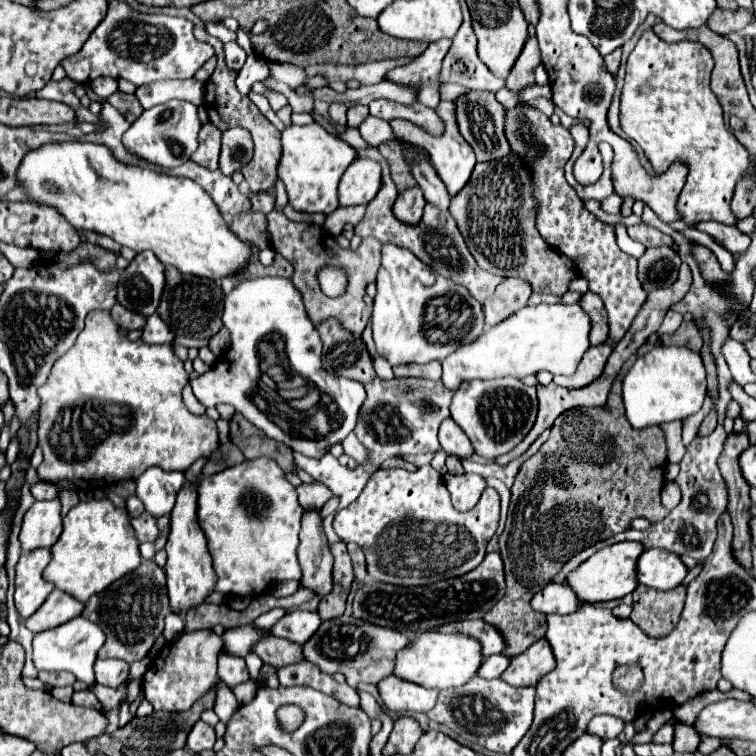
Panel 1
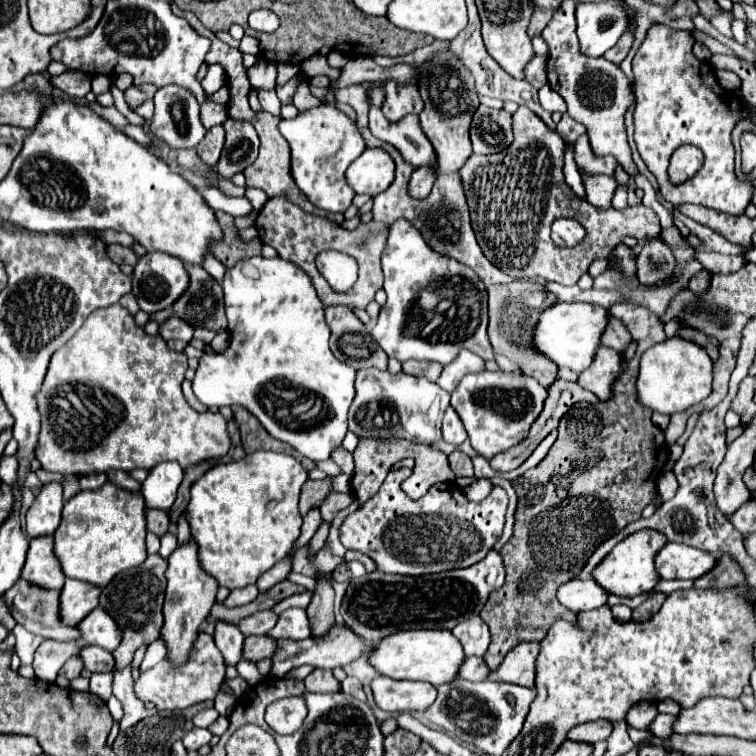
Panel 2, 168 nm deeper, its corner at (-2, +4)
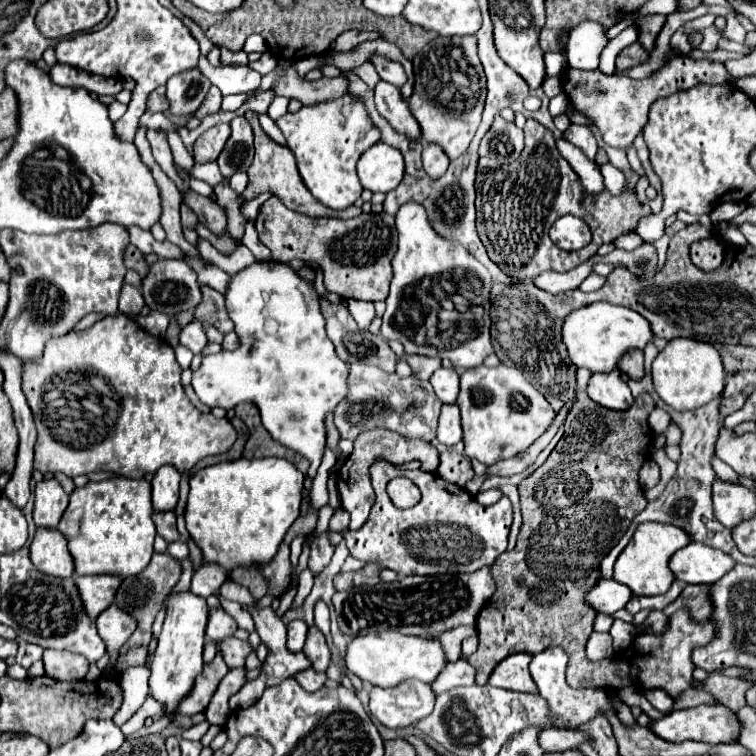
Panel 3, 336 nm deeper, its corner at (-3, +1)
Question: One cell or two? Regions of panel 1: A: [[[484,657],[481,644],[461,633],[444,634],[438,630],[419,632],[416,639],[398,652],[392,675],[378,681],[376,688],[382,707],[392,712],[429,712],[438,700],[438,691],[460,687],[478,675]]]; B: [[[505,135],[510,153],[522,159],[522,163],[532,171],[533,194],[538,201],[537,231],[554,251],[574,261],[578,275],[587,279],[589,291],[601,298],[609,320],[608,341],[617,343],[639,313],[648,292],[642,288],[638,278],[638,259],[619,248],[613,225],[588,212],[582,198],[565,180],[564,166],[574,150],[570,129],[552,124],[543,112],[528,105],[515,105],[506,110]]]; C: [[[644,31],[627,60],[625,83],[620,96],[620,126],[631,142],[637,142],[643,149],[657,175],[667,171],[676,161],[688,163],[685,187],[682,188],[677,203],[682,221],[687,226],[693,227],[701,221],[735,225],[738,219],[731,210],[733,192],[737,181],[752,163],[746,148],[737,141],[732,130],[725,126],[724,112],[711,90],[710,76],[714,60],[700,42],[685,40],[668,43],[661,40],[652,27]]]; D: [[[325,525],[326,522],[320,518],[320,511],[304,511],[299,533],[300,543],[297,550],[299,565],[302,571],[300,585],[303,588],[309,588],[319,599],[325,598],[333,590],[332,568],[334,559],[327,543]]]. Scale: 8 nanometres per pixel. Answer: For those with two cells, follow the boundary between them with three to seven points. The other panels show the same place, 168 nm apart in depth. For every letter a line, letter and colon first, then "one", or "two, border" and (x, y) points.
A: two, border (392, 675), (394, 674), (407, 681), (412, 681), (437, 691)
B: one
C: one
D: one

